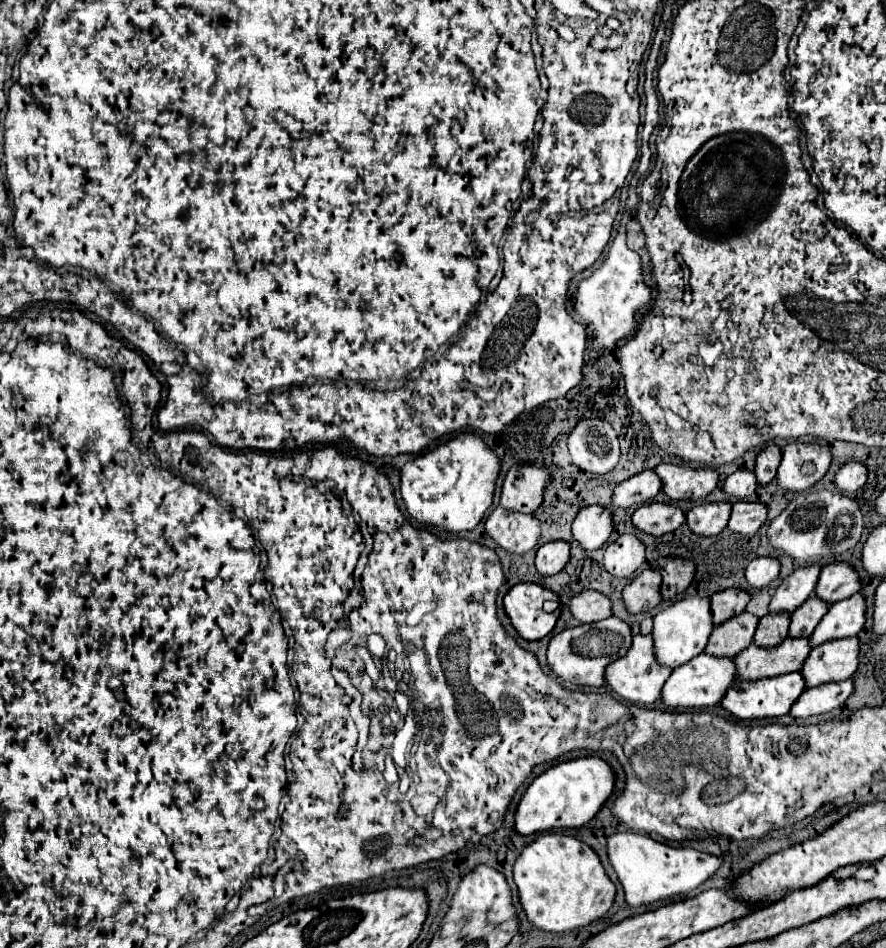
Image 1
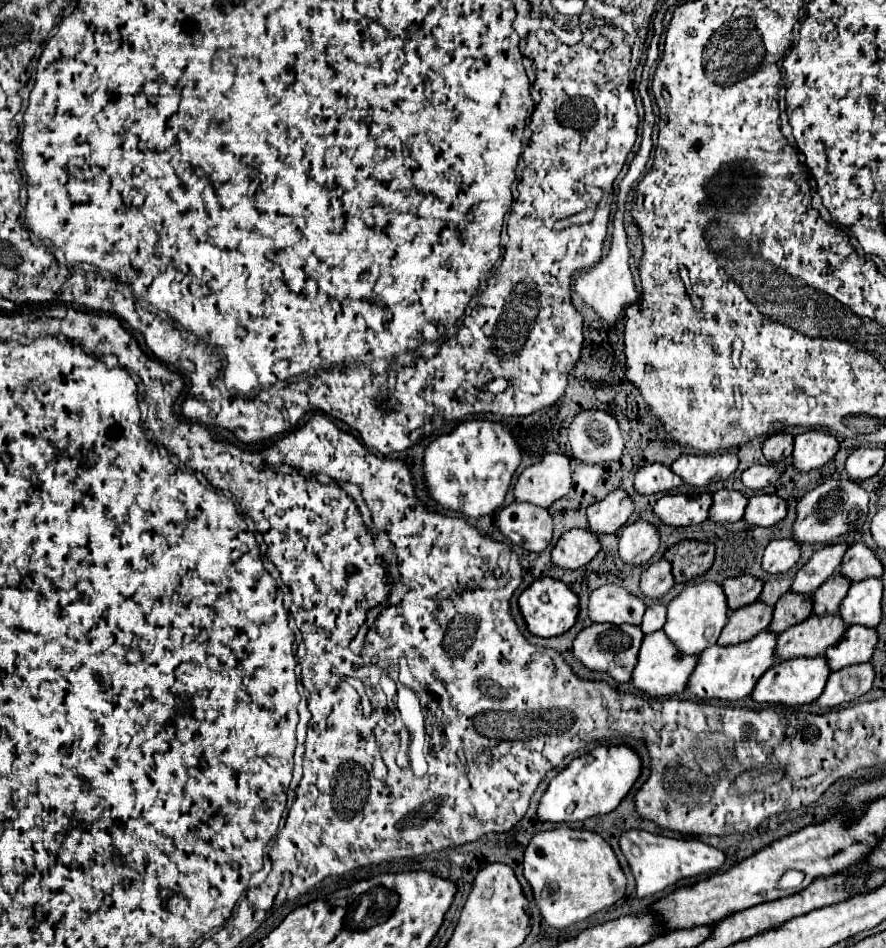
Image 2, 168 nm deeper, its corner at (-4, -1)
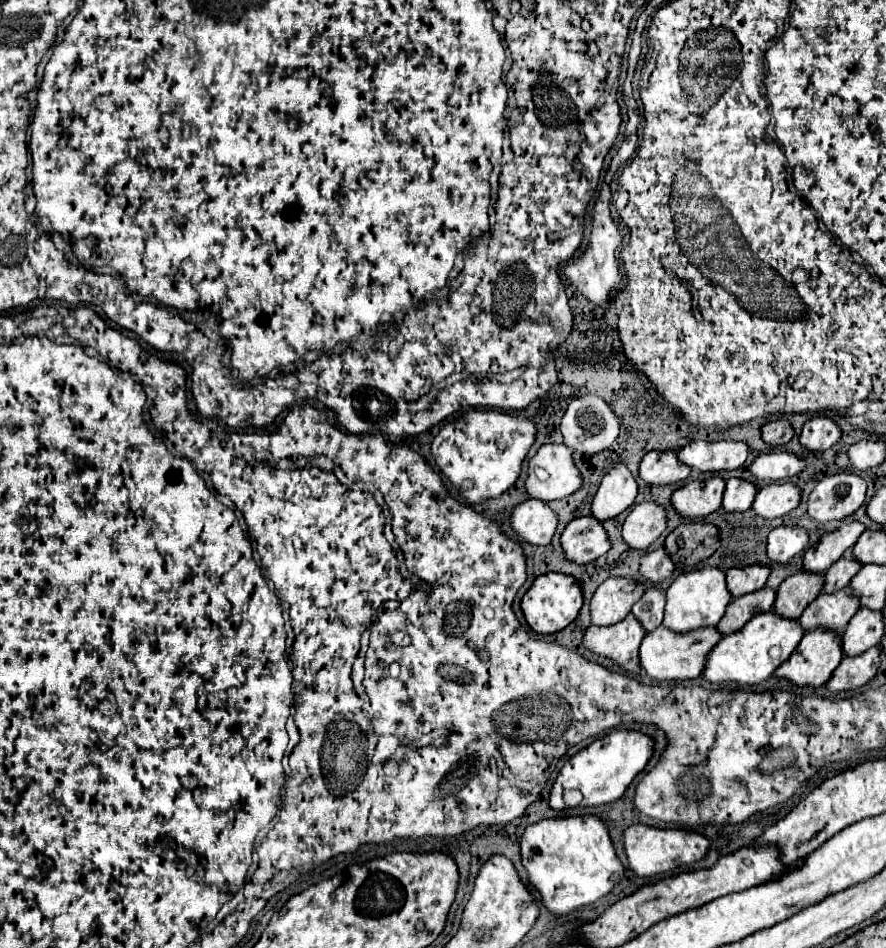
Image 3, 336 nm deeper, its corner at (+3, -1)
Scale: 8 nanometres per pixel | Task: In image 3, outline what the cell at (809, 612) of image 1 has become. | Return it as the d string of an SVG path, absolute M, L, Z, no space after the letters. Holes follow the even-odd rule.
M840 558L836 564L832 564L828 568L828 572L824 574L824 586L822 586L822 594L832 594L838 592L842 588L846 588L852 580L852 576L860 570L862 566L852 560L852 558Z

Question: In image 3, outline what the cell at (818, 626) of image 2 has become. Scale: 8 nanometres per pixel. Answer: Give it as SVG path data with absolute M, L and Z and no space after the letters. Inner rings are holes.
M846 590L834 594L820 594L798 618L798 624L804 632L810 628L826 628L832 632L844 632L850 618L858 612L858 600Z

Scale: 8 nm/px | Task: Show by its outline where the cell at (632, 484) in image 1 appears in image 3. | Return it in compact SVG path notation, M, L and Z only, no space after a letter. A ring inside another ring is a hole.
M648 452L640 462L640 478L646 484L676 484L688 478L690 468L686 464L678 464L676 452Z

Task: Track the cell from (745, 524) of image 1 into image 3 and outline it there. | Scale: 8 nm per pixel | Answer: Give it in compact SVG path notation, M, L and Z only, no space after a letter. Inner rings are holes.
M770 484L764 486L752 504L752 510L766 518L780 518L784 514L788 514L790 510L794 510L800 502L800 488L794 484Z

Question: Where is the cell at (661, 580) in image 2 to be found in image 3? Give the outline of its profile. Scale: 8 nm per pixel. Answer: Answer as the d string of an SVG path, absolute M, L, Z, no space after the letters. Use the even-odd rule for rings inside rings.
M658 548L658 550L652 550L648 554L642 556L642 562L640 562L640 576L658 584L666 578L670 578L674 572L674 564L672 560L668 558L666 550L664 548Z

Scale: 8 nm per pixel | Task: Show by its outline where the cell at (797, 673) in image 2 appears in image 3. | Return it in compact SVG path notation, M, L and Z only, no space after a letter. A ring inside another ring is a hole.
M812 630L806 632L804 638L800 640L800 644L796 646L796 650L792 652L792 656L782 662L776 670L774 670L774 678L778 680L786 680L798 688L818 688L824 686L826 680L832 676L834 668L840 664L842 660L842 646L840 646L840 634L838 632L830 632L830 630Z

